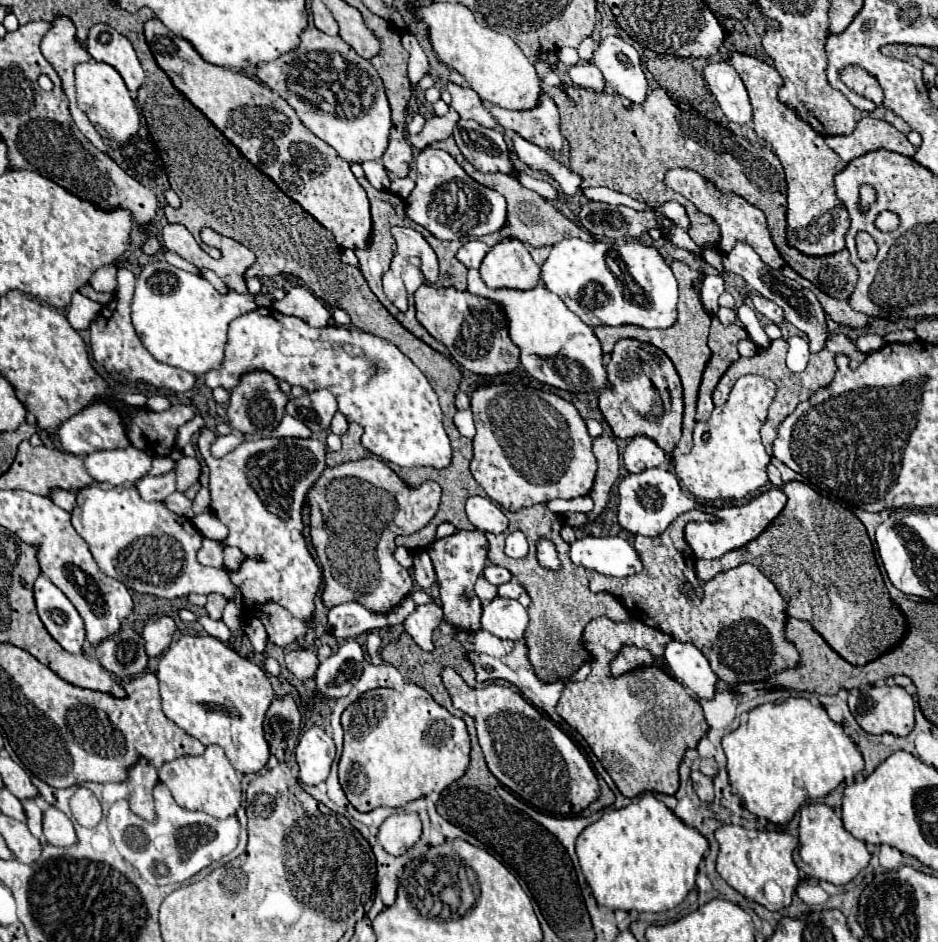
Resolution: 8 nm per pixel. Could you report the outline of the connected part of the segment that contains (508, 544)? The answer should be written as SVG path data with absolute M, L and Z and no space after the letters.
M521 531L512 532L508 534L508 538L505 541L504 552L511 558L523 558L527 555L529 545L525 535Z

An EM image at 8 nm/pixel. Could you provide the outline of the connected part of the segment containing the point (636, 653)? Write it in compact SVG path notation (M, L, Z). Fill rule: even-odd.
M622 646L616 658L610 662L610 674L612 676L622 676L626 672L632 672L640 666L652 666L656 662L656 656L646 650L646 648L636 648L636 646Z

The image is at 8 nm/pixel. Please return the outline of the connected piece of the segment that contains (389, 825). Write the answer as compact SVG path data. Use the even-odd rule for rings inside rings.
M396 810L396 814L386 818L386 822L380 826L378 842L388 854L400 856L418 842L420 834L422 834L420 816Z

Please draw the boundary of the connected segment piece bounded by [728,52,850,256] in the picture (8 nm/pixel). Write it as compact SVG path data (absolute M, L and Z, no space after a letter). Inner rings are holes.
M730 54L728 64L740 74L754 110L754 132L764 138L776 152L786 174L786 244L804 256L830 256L844 250L846 230L850 226L842 202L834 194L834 176L846 168L846 162L834 154L820 134L814 134L794 110L778 102L778 88L782 86L780 74L766 62L746 56Z

